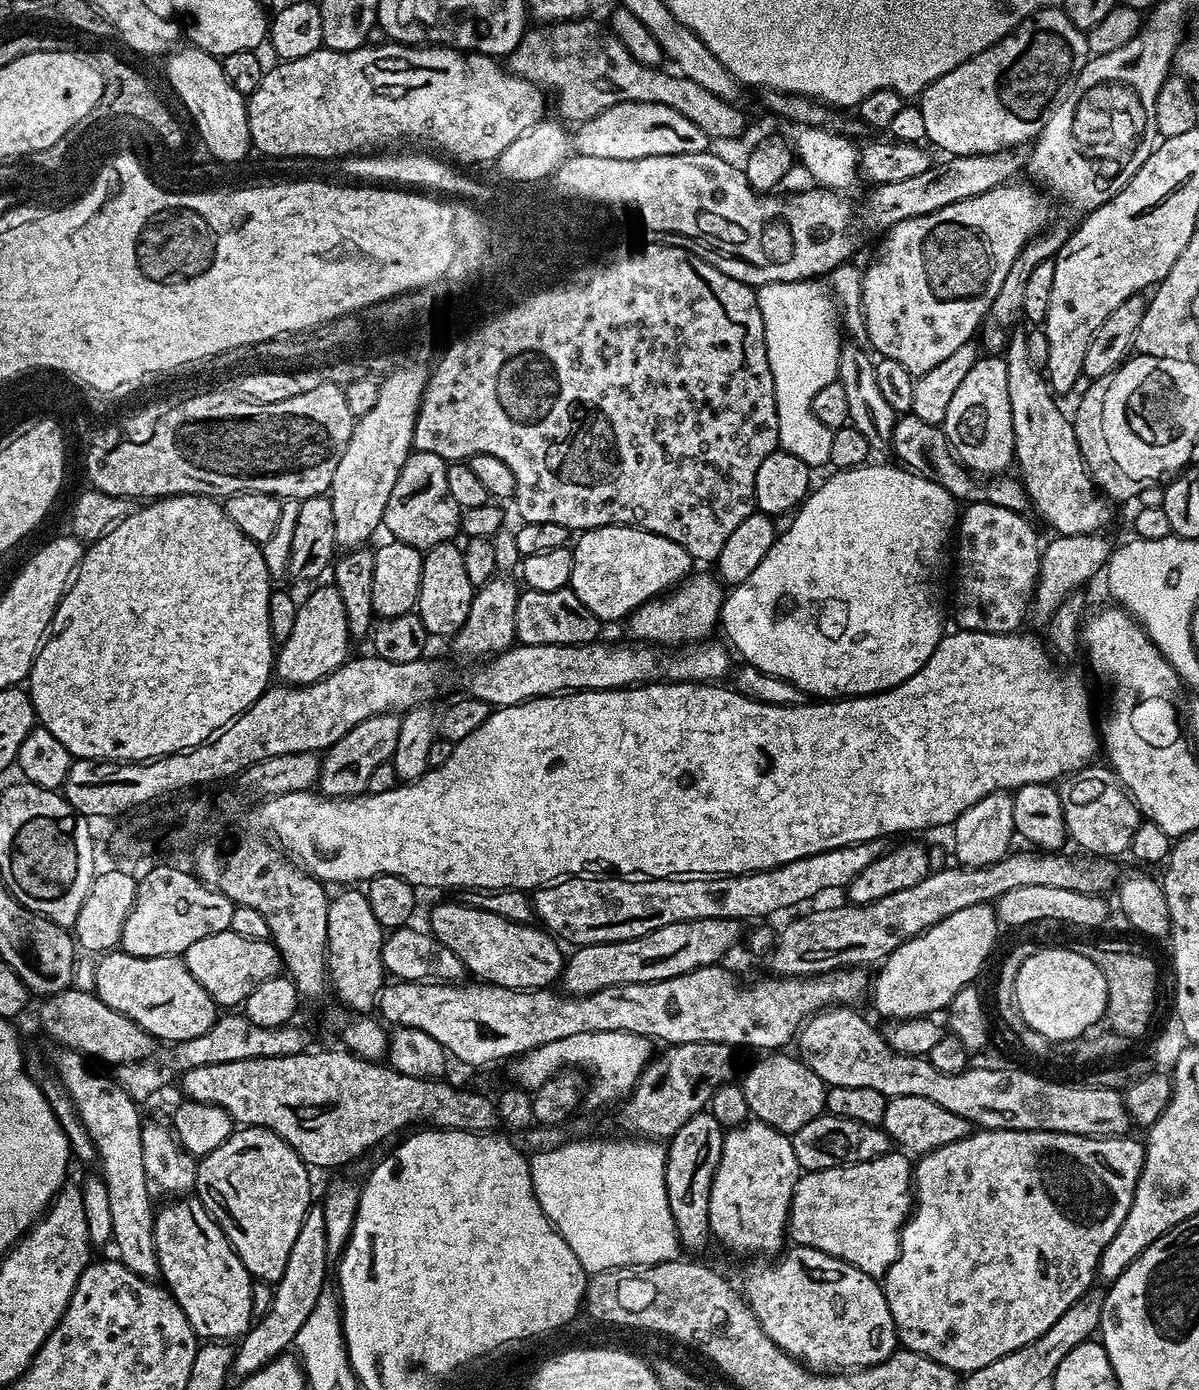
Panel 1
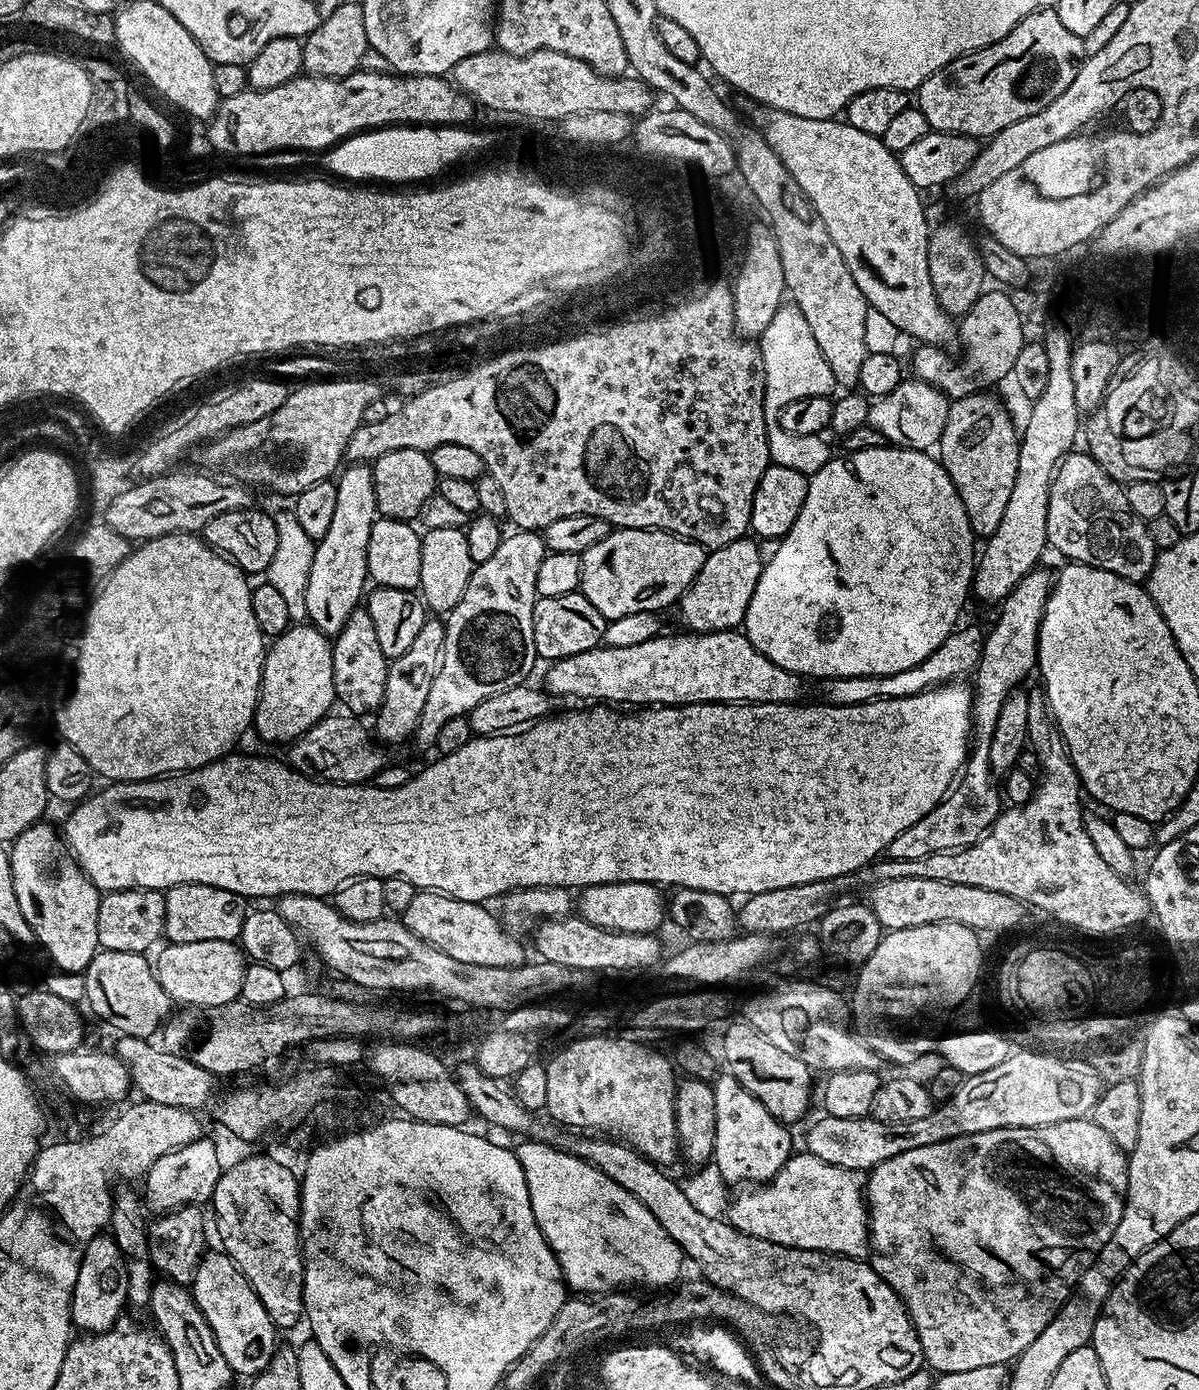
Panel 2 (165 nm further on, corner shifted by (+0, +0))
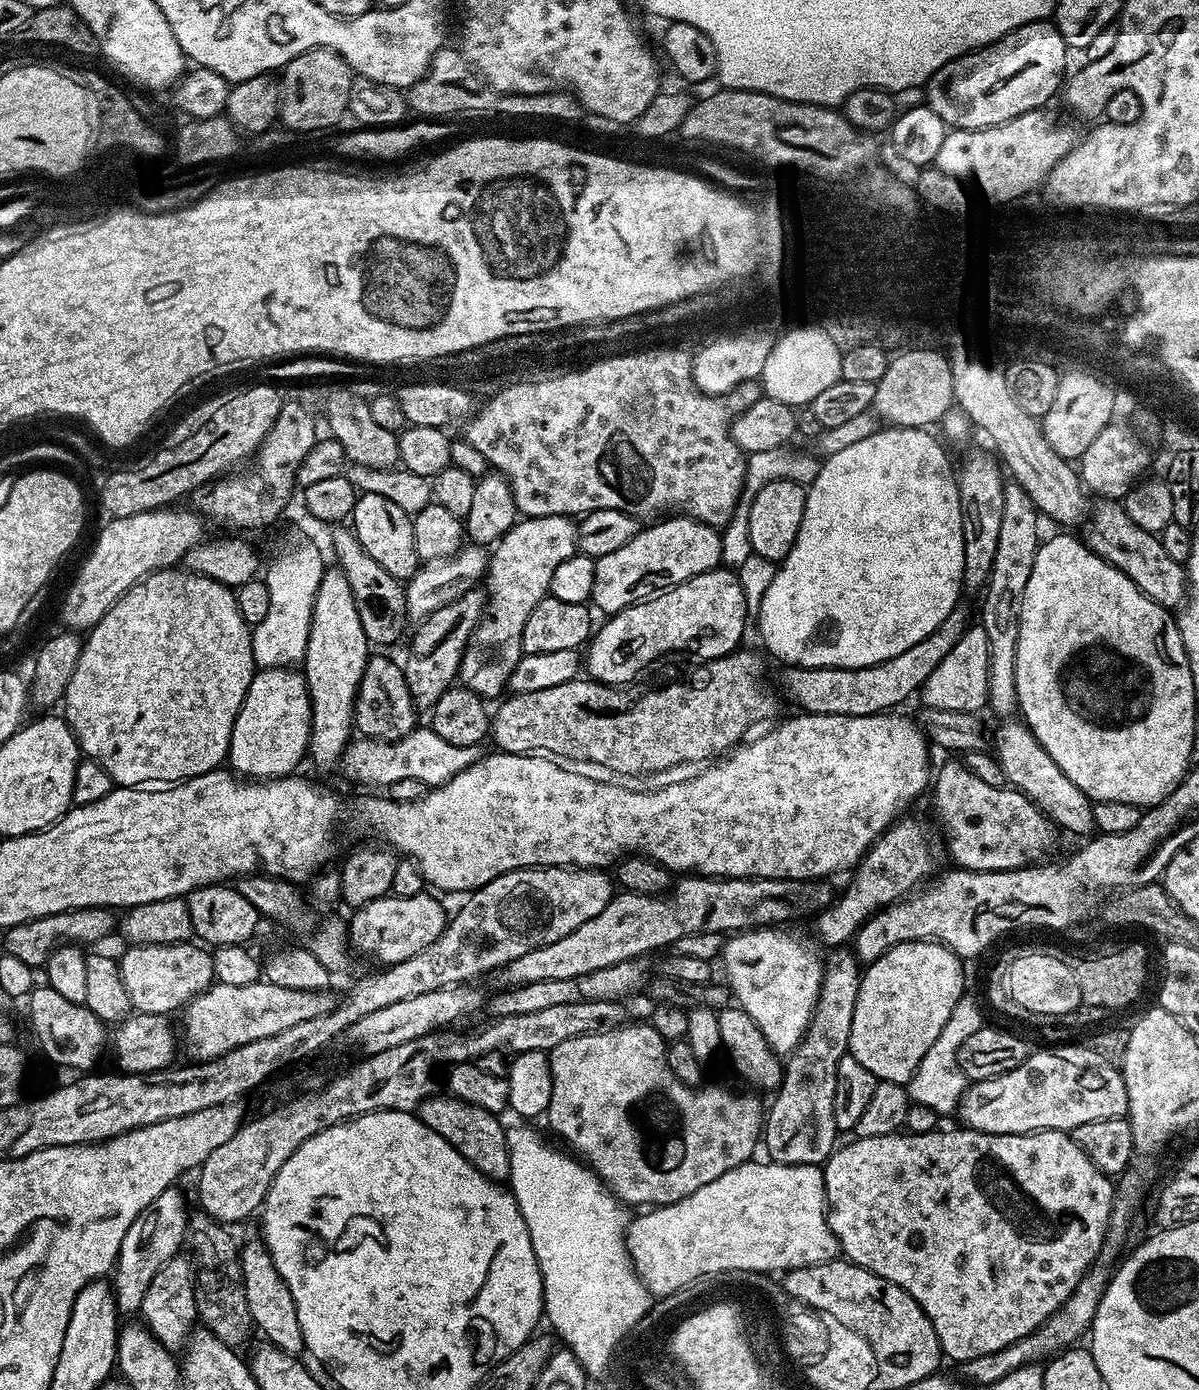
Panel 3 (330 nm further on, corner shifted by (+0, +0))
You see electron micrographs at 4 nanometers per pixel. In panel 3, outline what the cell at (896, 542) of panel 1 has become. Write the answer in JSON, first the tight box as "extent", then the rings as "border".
{"extent":[758,427,964,668],"border":[[[881,427],[870,438],[838,450],[821,463],[820,472],[807,485],[806,510],[802,514],[802,526],[798,526],[798,538],[790,546],[790,554],[779,561],[773,581],[762,595],[758,618],[760,636],[768,647],[769,657],[785,660],[785,665],[797,668],[865,668],[886,662],[910,646],[918,646],[926,634],[934,634],[938,626],[961,603],[960,592],[964,588],[964,511],[960,505],[960,486],[954,464],[944,453],[945,445],[931,436],[924,428]]]}

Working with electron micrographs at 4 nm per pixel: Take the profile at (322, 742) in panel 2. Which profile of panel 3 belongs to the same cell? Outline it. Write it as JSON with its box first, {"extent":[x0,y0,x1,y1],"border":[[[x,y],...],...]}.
{"extent":[338,726,481,786],"border":[[[418,726],[401,740],[353,739],[344,749],[338,768],[339,771],[344,771],[346,779],[357,780],[360,784],[387,786],[405,778],[418,778],[430,786],[439,786],[450,782],[450,778],[454,778],[456,774],[462,774],[462,770],[466,770],[474,761],[479,760],[481,755],[481,749],[477,746],[453,746],[451,742],[446,742],[446,738],[438,738],[438,734],[434,734],[430,726]]]}

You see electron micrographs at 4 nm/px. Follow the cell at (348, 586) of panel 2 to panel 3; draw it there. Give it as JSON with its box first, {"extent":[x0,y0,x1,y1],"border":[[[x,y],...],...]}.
{"extent":[302,567,370,772],"border":[[[329,567],[318,586],[310,638],[302,661],[304,681],[308,683],[308,696],[312,700],[312,733],[308,739],[307,755],[310,760],[312,756],[312,764],[320,772],[335,769],[344,749],[353,739],[356,695],[369,655],[370,641],[366,638],[366,630],[362,630],[362,618],[358,618],[358,606],[354,606],[350,582],[346,582],[339,567]]]}

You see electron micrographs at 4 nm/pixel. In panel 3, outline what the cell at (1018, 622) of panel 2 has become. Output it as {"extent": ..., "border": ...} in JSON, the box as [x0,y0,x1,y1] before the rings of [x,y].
{"extent":[930,758,1058,872],"border":[[[948,758],[937,772],[935,769],[930,796],[931,792],[936,820],[944,831],[944,840],[948,843],[949,854],[952,855],[951,863],[957,868],[965,868],[971,872],[1001,872],[1027,868],[1043,861],[1047,857],[1044,855],[1056,844],[1056,835],[1058,835],[1056,825],[1027,796],[1023,796],[1011,786],[999,788],[982,782],[982,778],[974,774],[974,770],[966,767],[963,759]]]}

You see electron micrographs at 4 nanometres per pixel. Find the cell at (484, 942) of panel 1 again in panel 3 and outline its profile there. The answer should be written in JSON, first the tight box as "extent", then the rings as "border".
{"extent":[348,891,446,966],"border":[[[427,891],[410,898],[389,894],[355,909],[348,924],[351,947],[357,953],[373,956],[380,966],[406,962],[406,958],[414,958],[418,950],[426,950],[426,946],[442,934],[446,923],[443,906],[428,895]]]}

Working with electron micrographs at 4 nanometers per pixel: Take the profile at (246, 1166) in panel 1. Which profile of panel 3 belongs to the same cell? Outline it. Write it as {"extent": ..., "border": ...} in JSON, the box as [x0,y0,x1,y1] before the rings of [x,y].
{"extent":[240,1239,305,1356],"border":[[[259,1239],[252,1240],[240,1248],[240,1265],[244,1275],[246,1306],[252,1315],[255,1331],[260,1332],[267,1343],[291,1356],[300,1356],[305,1351],[302,1326],[298,1322],[298,1310],[282,1274],[274,1266],[268,1247]]]}

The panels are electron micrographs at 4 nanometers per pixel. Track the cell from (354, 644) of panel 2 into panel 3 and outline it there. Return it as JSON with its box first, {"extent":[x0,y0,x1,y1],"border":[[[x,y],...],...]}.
{"extent":[355,655,418,740],"border":[[[369,655],[356,695],[355,731],[370,740],[401,740],[418,727],[416,715],[418,709],[410,694],[403,667],[388,656]]]}

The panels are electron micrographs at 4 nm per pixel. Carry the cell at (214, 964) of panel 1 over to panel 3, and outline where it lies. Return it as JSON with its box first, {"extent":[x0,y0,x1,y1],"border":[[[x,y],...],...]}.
{"extent":[118,942,216,1016],"border":[[[196,942],[134,944],[125,949],[124,957],[119,957],[118,967],[122,986],[126,986],[129,1005],[136,1012],[168,1016],[175,1008],[176,1011],[183,1009],[199,992],[211,988],[216,979],[212,952]]]}

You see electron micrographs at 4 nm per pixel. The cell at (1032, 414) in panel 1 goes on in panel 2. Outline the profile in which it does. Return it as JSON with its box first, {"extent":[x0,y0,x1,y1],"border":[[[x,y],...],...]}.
{"extent":[1046,450,1158,582],"border":[[[1084,450],[1069,452],[1056,468],[1056,476],[1050,486],[1050,506],[1046,510],[1046,534],[1048,544],[1056,547],[1065,556],[1065,561],[1089,564],[1137,582],[1147,581],[1158,555],[1154,542],[1150,542],[1147,523],[1140,520],[1134,510],[1130,510],[1124,488]]]}

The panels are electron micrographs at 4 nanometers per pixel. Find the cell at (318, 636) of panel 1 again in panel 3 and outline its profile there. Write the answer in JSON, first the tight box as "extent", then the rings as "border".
{"extent":[227,667,312,780],"border":[[[295,667],[286,668],[261,668],[255,673],[250,682],[250,686],[246,690],[246,698],[244,704],[238,710],[238,718],[234,718],[234,730],[230,734],[230,746],[228,747],[227,763],[230,765],[233,773],[239,774],[244,778],[253,780],[279,780],[282,776],[293,775],[297,771],[296,768],[300,764],[300,759],[305,759],[308,750],[308,739],[312,733],[312,700],[308,696],[308,683],[304,681],[303,671],[297,670]]]}

